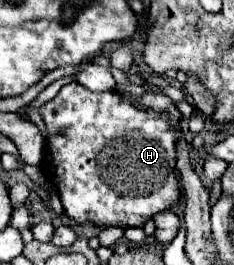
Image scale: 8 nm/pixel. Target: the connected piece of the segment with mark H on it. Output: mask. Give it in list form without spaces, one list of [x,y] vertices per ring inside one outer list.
[[[68,83],[52,101],[40,105],[38,111],[50,135],[40,169],[56,187],[64,213],[76,223],[90,221],[100,227],[144,227],[144,223],[158,211],[176,207],[180,199],[180,185],[176,181],[176,131],[170,119],[160,115],[180,115],[180,111],[166,95],[146,93],[142,109],[132,105],[128,99],[118,97],[116,91],[92,93],[78,83]]]

